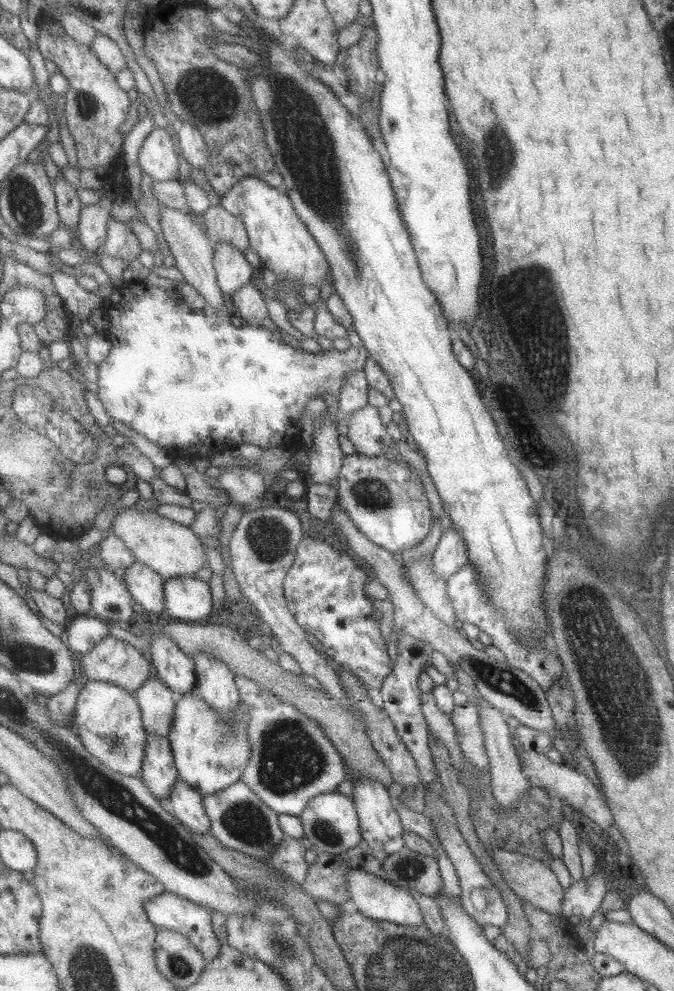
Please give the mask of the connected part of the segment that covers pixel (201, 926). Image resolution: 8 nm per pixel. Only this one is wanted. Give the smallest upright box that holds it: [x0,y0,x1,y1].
[146,891,222,962]

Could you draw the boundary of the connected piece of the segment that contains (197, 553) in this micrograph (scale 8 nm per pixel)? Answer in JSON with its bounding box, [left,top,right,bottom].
[111,503,207,580]

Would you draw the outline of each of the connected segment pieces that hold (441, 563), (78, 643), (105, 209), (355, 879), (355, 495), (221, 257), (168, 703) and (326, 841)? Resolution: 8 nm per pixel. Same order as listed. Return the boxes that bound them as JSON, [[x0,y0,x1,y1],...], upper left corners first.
[[434,525,470,578],[64,615,109,655],[79,205,112,252],[348,868,426,927],[338,452,435,555],[215,243,256,296],[135,678,181,738],[300,791,365,855]]

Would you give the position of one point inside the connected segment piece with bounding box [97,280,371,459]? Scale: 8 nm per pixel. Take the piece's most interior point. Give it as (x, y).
(181, 385)

